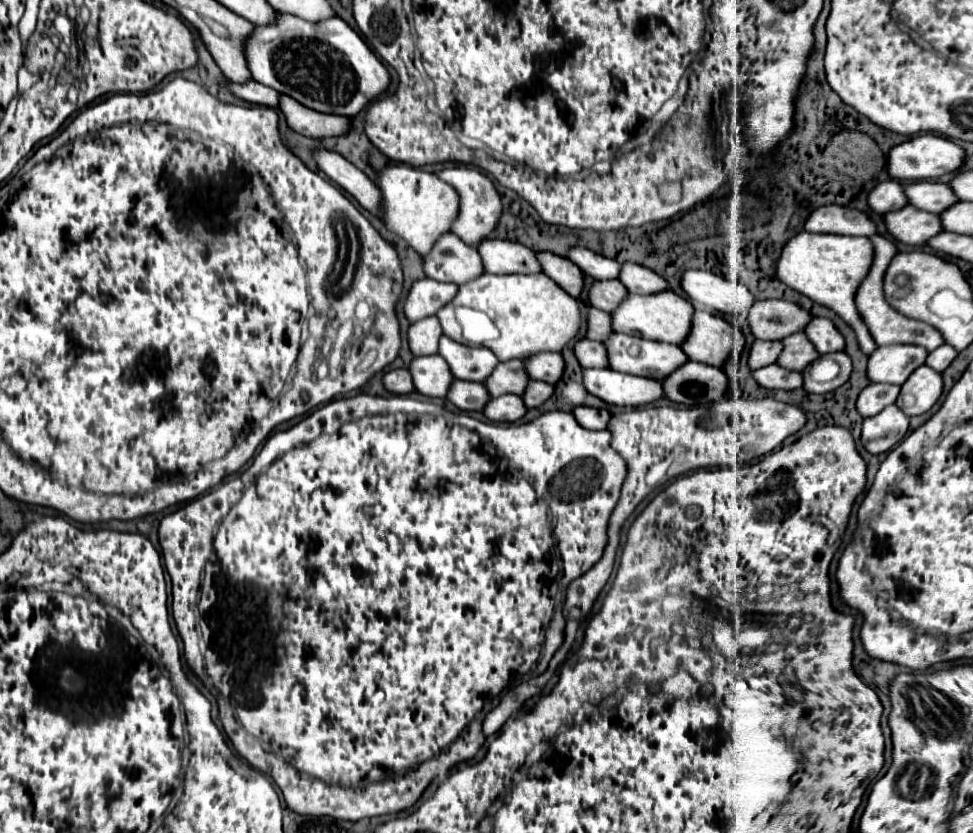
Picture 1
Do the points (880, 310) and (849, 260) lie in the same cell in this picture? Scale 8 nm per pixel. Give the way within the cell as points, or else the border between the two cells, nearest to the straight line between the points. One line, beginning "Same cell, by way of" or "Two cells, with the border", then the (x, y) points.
Two cells, with the border (873, 246), (873, 265), (855, 294), (855, 306), (857, 306), (862, 321), (865, 321), (866, 327), (873, 337)

